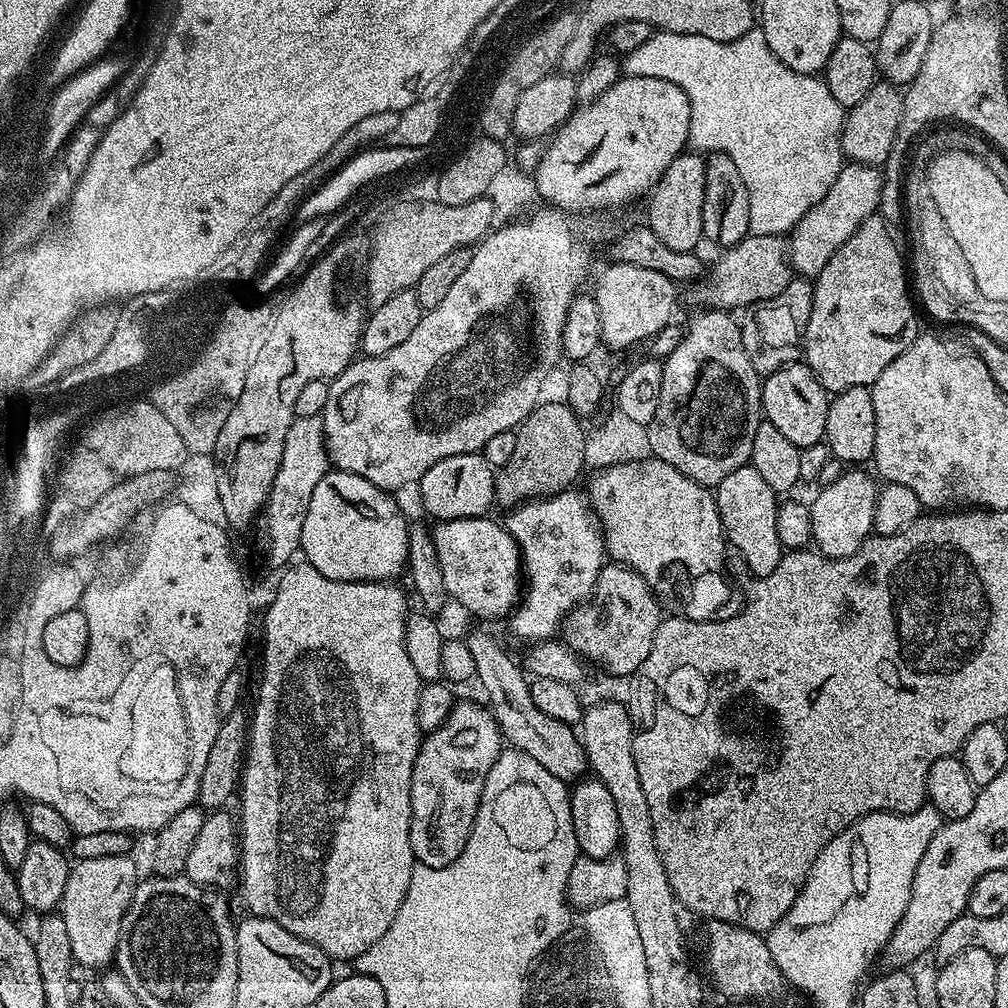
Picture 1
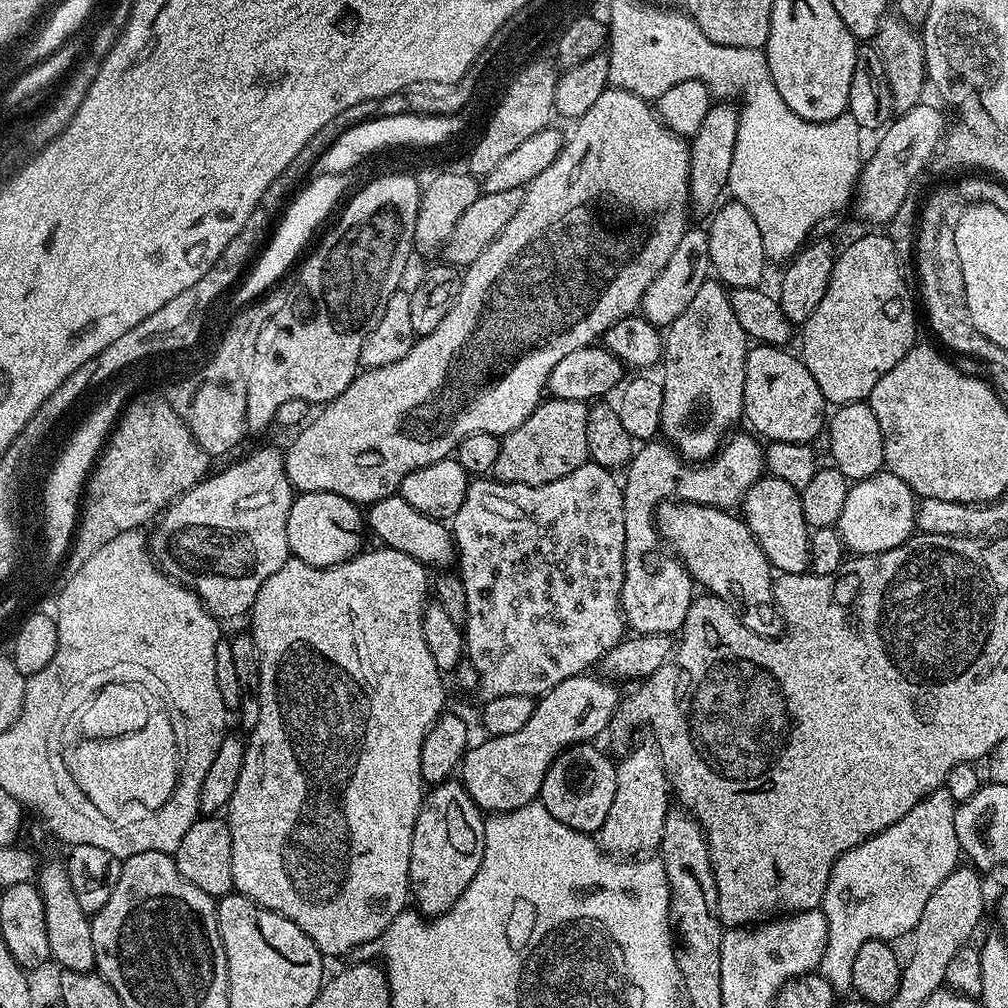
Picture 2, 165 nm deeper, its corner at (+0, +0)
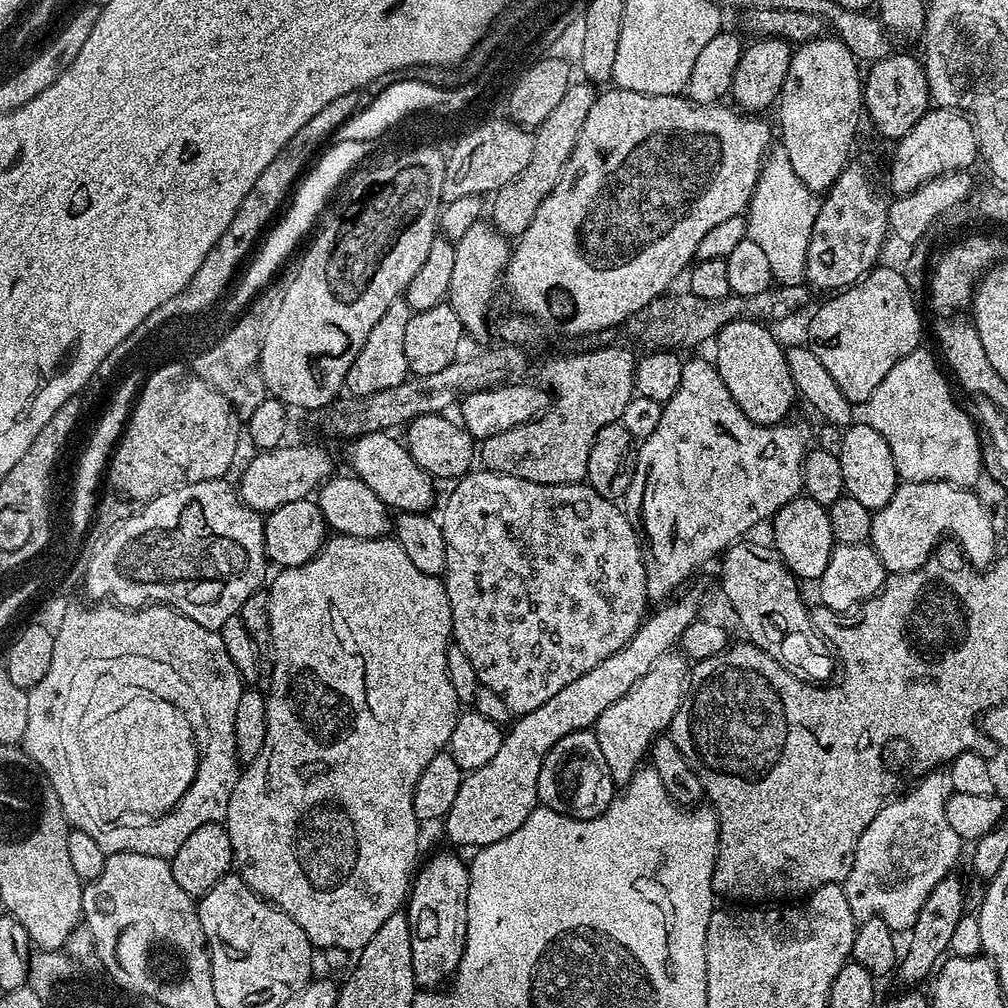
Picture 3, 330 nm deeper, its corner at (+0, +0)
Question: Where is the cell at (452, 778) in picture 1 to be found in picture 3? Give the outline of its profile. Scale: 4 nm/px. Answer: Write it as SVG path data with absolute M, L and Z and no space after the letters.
M440 852L428 861L423 861L422 867L415 873L410 885L406 911L410 922L410 950L414 962L414 978L417 985L424 990L436 990L440 984L456 975L456 968L464 953L466 942L466 898L468 897L468 870L469 865L464 864L452 852Z

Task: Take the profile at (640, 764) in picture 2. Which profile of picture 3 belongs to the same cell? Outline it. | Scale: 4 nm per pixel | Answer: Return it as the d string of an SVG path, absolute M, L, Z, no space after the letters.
M667 652L654 660L651 669L626 690L609 709L596 719L592 731L598 738L598 746L612 779L617 785L627 785L633 774L647 757L652 741L670 725L678 706L687 691L688 664L683 655Z

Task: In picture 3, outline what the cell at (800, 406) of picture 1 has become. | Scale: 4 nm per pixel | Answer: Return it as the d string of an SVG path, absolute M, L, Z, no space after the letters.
M758 321L730 322L714 337L714 363L726 390L734 402L755 424L783 424L789 419L792 403L798 393L790 378L790 366L784 357L785 349L772 337L772 328Z

